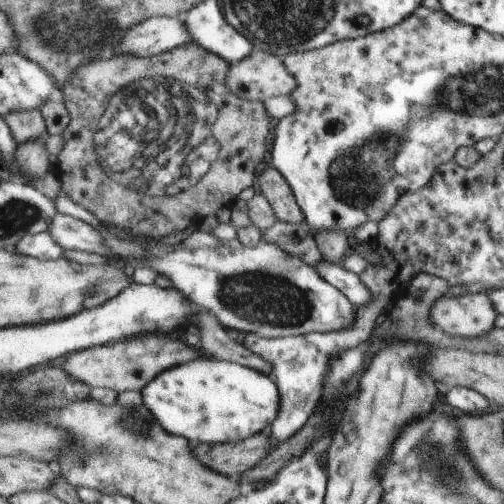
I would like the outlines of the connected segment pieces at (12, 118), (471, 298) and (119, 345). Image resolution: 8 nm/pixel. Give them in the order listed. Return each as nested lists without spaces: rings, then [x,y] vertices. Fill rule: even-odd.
[[[38,110],[12,112],[5,116],[5,120],[19,145],[49,136],[45,118]]]
[[[466,291],[434,300],[428,312],[430,321],[448,335],[476,338],[492,331],[497,315],[485,292]]]
[[[159,333],[139,335],[79,351],[67,356],[63,370],[73,374],[73,378],[88,384],[91,388],[109,388],[117,393],[142,391],[146,385],[162,372],[180,364],[205,357],[199,346],[189,347],[186,342],[175,340],[171,336],[159,336]]]

